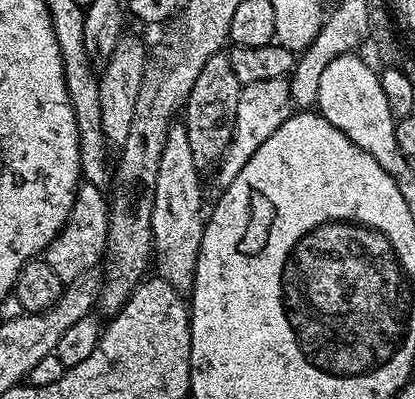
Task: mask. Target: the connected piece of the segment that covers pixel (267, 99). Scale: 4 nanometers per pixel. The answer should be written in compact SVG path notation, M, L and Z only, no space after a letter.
M283 77L262 83L250 83L241 88L232 141L226 147L222 159L218 162L218 168L215 170L217 190L228 189L230 183L238 179L238 171L242 171L242 167L250 163L254 151L258 151L258 147L262 147L262 143L266 143L266 139L270 139L270 135L274 135L274 131L282 127L282 123L286 123L292 108L292 86Z

